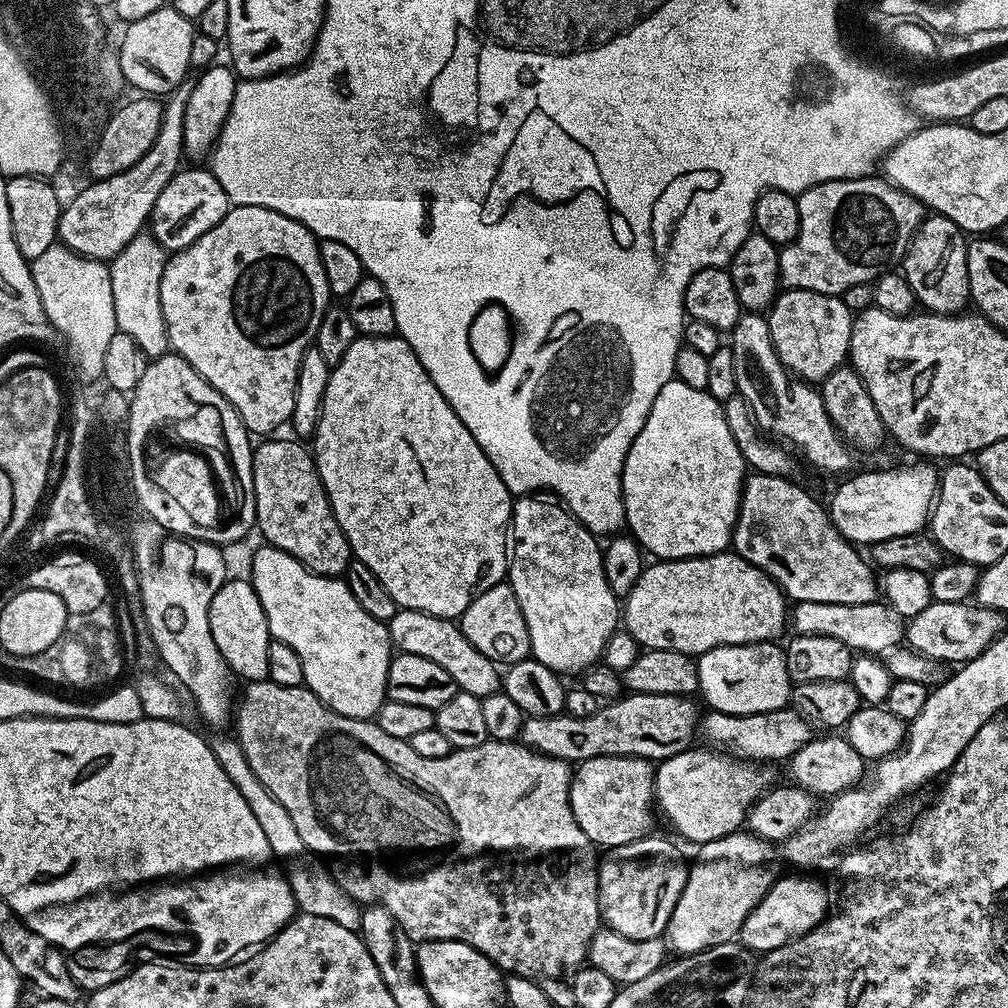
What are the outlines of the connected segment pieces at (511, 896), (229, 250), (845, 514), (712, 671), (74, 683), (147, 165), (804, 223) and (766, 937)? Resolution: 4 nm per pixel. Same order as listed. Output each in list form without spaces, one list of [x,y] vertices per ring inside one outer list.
[[[267,679],[251,681],[245,688],[248,689],[241,696],[239,693],[238,703],[234,708],[234,725],[236,724],[234,738],[240,743],[242,754],[246,754],[246,762],[250,762],[250,770],[254,770],[254,774],[260,779],[262,786],[266,786],[266,790],[270,790],[270,794],[274,794],[274,798],[278,802],[282,802],[282,806],[286,806],[286,814],[290,814],[295,828],[298,829],[298,838],[302,838],[302,842],[308,847],[308,851],[317,857],[323,858],[325,861],[332,860],[330,871],[336,877],[338,886],[350,899],[356,901],[361,906],[380,904],[386,910],[390,910],[390,914],[394,914],[398,926],[402,926],[402,930],[406,930],[406,934],[414,942],[423,942],[425,940],[457,940],[458,942],[466,942],[470,946],[474,946],[474,950],[486,954],[486,958],[494,961],[496,967],[504,974],[530,976],[539,979],[568,978],[587,961],[590,942],[594,938],[594,934],[599,932],[602,927],[602,917],[600,915],[600,870],[598,867],[598,855],[596,856],[596,852],[598,853],[597,845],[592,844],[590,838],[586,838],[586,834],[582,830],[582,826],[578,826],[578,818],[574,818],[574,810],[570,806],[570,786],[572,785],[574,768],[569,761],[559,760],[541,752],[534,752],[531,748],[527,748],[525,744],[519,742],[490,739],[482,746],[455,749],[450,754],[446,754],[446,758],[422,758],[410,747],[406,740],[390,738],[390,734],[386,734],[386,730],[382,730],[372,720],[346,718],[342,714],[330,711],[307,686],[278,686],[273,680]]]
[[[266,206],[229,207],[222,222],[206,230],[198,242],[171,253],[162,272],[162,318],[171,351],[190,362],[193,370],[234,406],[249,433],[260,438],[291,421],[298,366],[304,351],[313,347],[318,322],[329,307],[326,270],[322,270],[316,237],[302,222],[294,222],[278,210],[266,210]]]
[[[916,463],[920,464],[888,468],[885,472],[860,472],[844,478],[849,480],[833,490],[832,501],[826,504],[828,516],[842,538],[857,546],[871,546],[886,542],[886,538],[925,531],[938,495],[938,472],[928,465],[931,463]]]
[[[776,642],[762,644],[731,644],[718,646],[714,650],[704,652],[696,660],[698,682],[700,683],[699,695],[704,696],[707,707],[714,712],[722,714],[762,714],[770,710],[789,707],[792,699],[793,682],[786,668],[784,648]]]
[[[107,602],[98,606],[96,610],[87,611],[86,614],[69,615],[68,625],[58,642],[33,656],[15,657],[14,664],[40,680],[49,680],[52,684],[69,684],[72,688],[96,688],[99,684],[114,679],[124,668],[124,652],[120,649],[120,628],[116,625],[116,612],[111,606],[112,604]]]
[[[182,81],[170,94],[170,98],[163,101],[164,113],[162,114],[162,126],[158,138],[154,138],[154,146],[142,154],[142,158],[130,170],[122,174],[114,174],[114,178],[105,180],[92,180],[89,188],[84,188],[72,201],[63,205],[60,214],[59,243],[74,251],[79,256],[85,256],[88,260],[101,260],[111,262],[127,244],[142,232],[149,223],[154,202],[158,202],[158,194],[162,194],[162,186],[174,178],[174,174],[180,171],[184,154],[184,119],[186,118],[186,102],[190,102],[190,90],[193,81]]]
[[[876,174],[860,176],[857,180],[827,180],[813,188],[807,188],[798,196],[798,214],[800,215],[800,233],[794,238],[794,242],[783,245],[780,248],[780,283],[785,289],[801,288],[802,290],[814,290],[818,294],[830,294],[831,296],[843,297],[850,286],[858,286],[858,282],[872,284],[877,278],[884,275],[893,266],[899,265],[912,245],[914,234],[920,229],[920,223],[926,218],[926,209],[918,198],[906,194],[900,188],[889,184],[887,180]]]
[[[796,874],[800,876],[784,876],[775,881],[768,893],[742,922],[738,940],[749,953],[763,954],[778,950],[778,946],[786,946],[797,940],[802,934],[817,928],[829,915],[828,888],[812,874]]]

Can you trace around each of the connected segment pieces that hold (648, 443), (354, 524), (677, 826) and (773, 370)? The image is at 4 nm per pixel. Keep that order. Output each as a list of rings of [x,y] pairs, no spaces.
[[[675,378],[668,380],[666,386],[658,390],[658,398],[654,398],[654,406],[650,406],[650,414],[644,419],[642,430],[638,430],[638,438],[634,438],[624,459],[622,494],[624,495],[624,523],[627,531],[636,539],[641,549],[656,560],[689,560],[695,556],[713,556],[719,552],[729,551],[732,532],[736,528],[736,519],[740,513],[740,495],[744,492],[745,479],[744,455],[742,450],[738,450],[738,442],[734,442],[734,434],[730,434],[730,426],[726,426],[723,403],[715,400],[705,389],[686,386],[686,382]]]
[[[398,334],[381,337],[358,336],[353,346],[346,350],[344,357],[332,368],[326,394],[323,396],[322,414],[316,427],[314,443],[316,469],[334,510],[334,518],[338,526],[342,526],[342,534],[346,534],[348,545],[352,547],[353,557],[370,566],[374,574],[378,574],[378,582],[382,582],[386,590],[390,590],[390,598],[394,598],[397,606],[455,621],[479,592],[490,590],[507,577],[510,559],[508,535],[514,498],[506,482],[502,482],[501,476],[494,470],[493,464],[462,422],[462,418],[458,418],[458,414],[454,413],[450,402],[446,402],[446,398],[442,397],[442,390],[438,390],[422,362],[418,362],[418,354],[414,354],[414,350]]]
[[[693,746],[659,761],[654,768],[652,795],[664,820],[693,846],[714,842],[741,831],[748,812],[769,787],[768,776],[756,762],[738,760],[707,746]]]
[[[745,311],[732,328],[730,339],[732,339],[730,347],[736,371],[736,390],[738,395],[747,402],[749,413],[760,431],[771,434],[777,441],[783,442],[793,449],[796,447],[804,455],[805,462],[820,472],[845,471],[844,473],[847,473],[849,471],[847,468],[852,464],[853,449],[846,443],[839,430],[832,425],[832,419],[824,409],[819,391],[813,385],[799,378],[793,378],[788,369],[782,366],[782,362],[774,350],[774,342],[770,338],[767,319],[759,312]]]

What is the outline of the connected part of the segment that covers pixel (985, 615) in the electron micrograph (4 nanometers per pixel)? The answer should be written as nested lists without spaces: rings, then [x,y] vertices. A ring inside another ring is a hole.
[[[933,600],[922,614],[914,614],[906,624],[906,644],[926,658],[943,660],[959,666],[966,660],[978,658],[986,646],[990,646],[1005,631],[1005,613],[993,608],[983,608],[975,602],[942,602]]]

